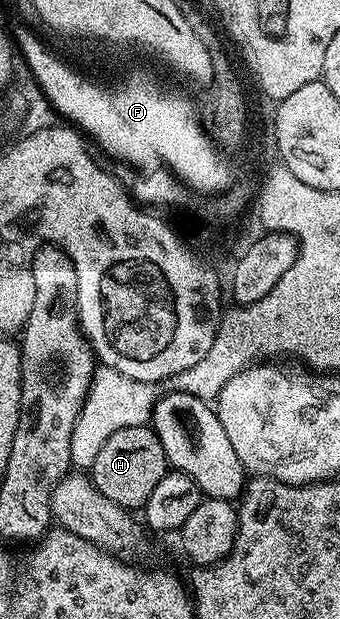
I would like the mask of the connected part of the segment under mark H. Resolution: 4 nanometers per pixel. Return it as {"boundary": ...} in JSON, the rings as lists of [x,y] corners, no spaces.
{"boundary":[[[142,424],[125,426],[117,430],[117,434],[109,434],[105,446],[101,446],[97,458],[93,458],[89,475],[97,490],[109,498],[109,502],[117,502],[117,506],[128,510],[139,510],[168,471],[167,455],[154,428]]]}

